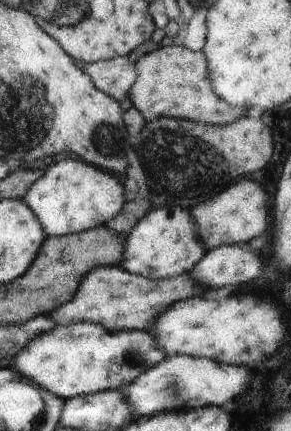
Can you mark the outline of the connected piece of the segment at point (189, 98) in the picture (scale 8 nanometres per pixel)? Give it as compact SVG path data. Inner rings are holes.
M184 46L159 47L137 59L137 79L133 89L129 89L129 103L135 106L146 122L157 117L173 117L187 121L203 121L225 125L233 123L245 109L229 107L221 99L217 99L211 91L212 85L207 81L207 59L203 51L192 51Z

